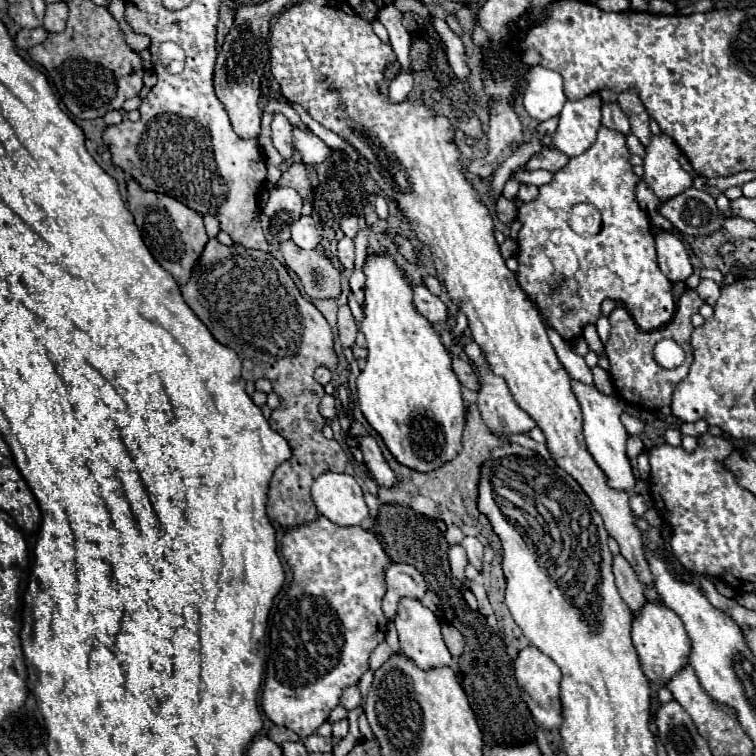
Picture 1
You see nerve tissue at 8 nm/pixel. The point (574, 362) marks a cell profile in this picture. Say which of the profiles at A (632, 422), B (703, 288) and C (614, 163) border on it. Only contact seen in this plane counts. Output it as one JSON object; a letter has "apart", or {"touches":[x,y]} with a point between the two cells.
{"A":"apart","B":"apart","C":{"touches":[555,330]}}

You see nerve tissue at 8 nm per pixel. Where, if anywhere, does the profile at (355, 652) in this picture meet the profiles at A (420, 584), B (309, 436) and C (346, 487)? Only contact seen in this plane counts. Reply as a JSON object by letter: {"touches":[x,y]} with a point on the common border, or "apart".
{"A":{"touches":[384,592]},"B":{"touches":[301,525]},"C":{"touches":[340,525]}}

